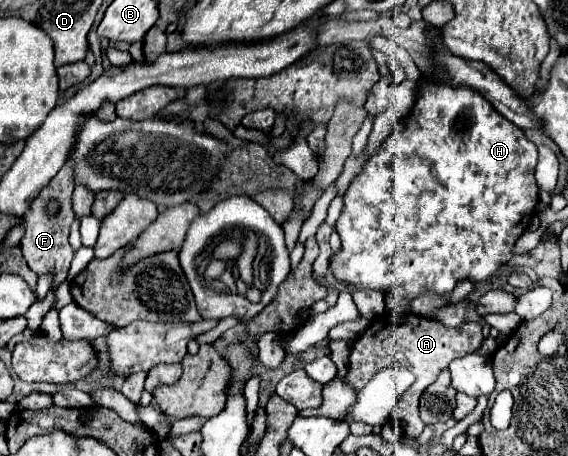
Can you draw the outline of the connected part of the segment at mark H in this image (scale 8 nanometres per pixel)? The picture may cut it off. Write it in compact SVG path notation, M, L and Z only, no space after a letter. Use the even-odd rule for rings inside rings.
M444 73L430 75L426 83L418 85L414 107L410 109L410 115L406 119L408 121L402 121L400 127L396 123L394 133L382 143L382 149L370 159L370 163L364 165L362 173L348 187L342 215L336 221L336 233L340 235L342 249L330 259L330 269L340 283L352 285L356 289L378 289L382 293L390 289L400 289L406 299L414 299L424 291L436 291L438 295L446 295L456 287L460 279L470 279L474 283L484 281L510 261L512 247L528 227L530 219L534 217L534 207L538 205L538 185L534 179L538 151L536 145L524 137L524 131L520 127L514 127L514 123L510 123L508 119L502 119L502 115L498 115L490 101L486 101L476 89L470 89L466 85L452 85L448 75Z

